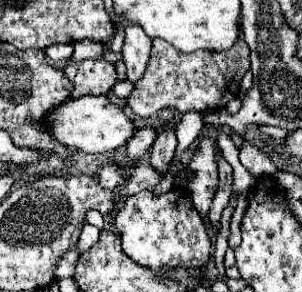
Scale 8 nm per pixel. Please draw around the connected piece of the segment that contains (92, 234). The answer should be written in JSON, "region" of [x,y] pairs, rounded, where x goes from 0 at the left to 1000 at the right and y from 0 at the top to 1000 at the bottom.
{"region":[[[281,767],[281,774],[275,774],[275,795],[268,795],[268,815],[262,815],[262,856],[268,856],[268,863],[275,863],[275,856],[295,856],[295,849],[308,842],[308,829],[328,822],[328,801],[334,801],[328,781],[315,781],[315,774],[301,774],[301,767]]]}

